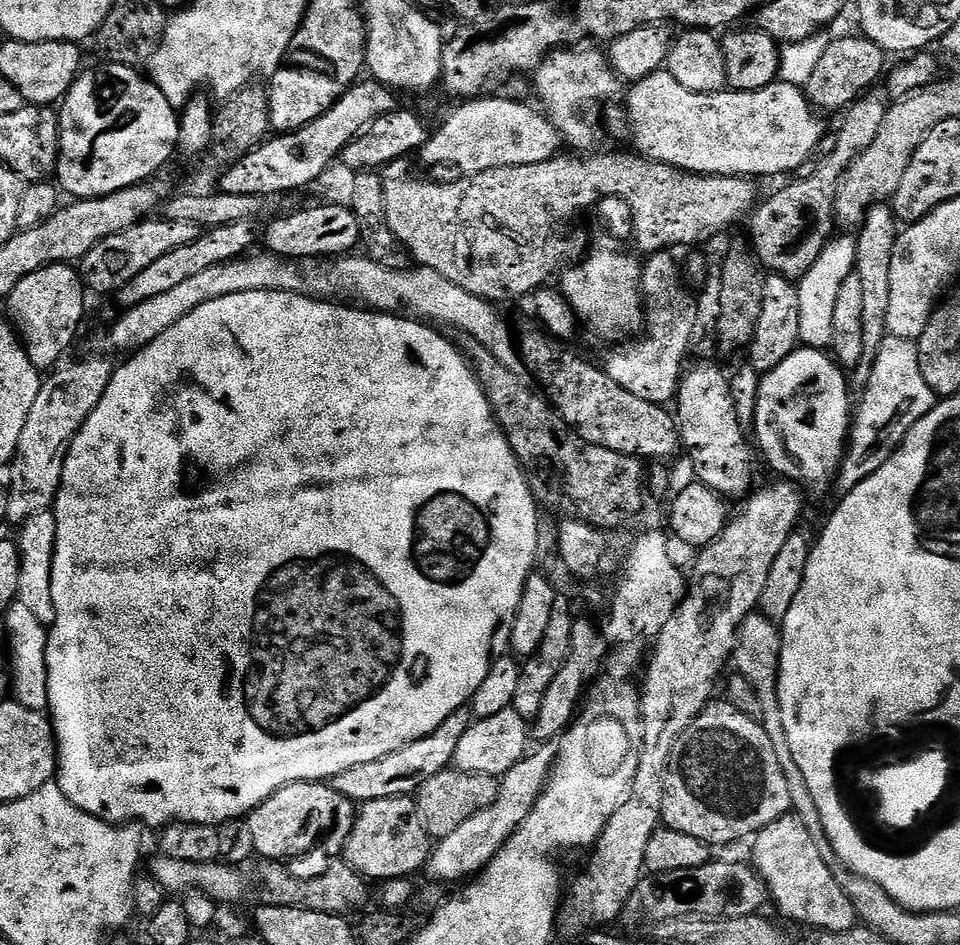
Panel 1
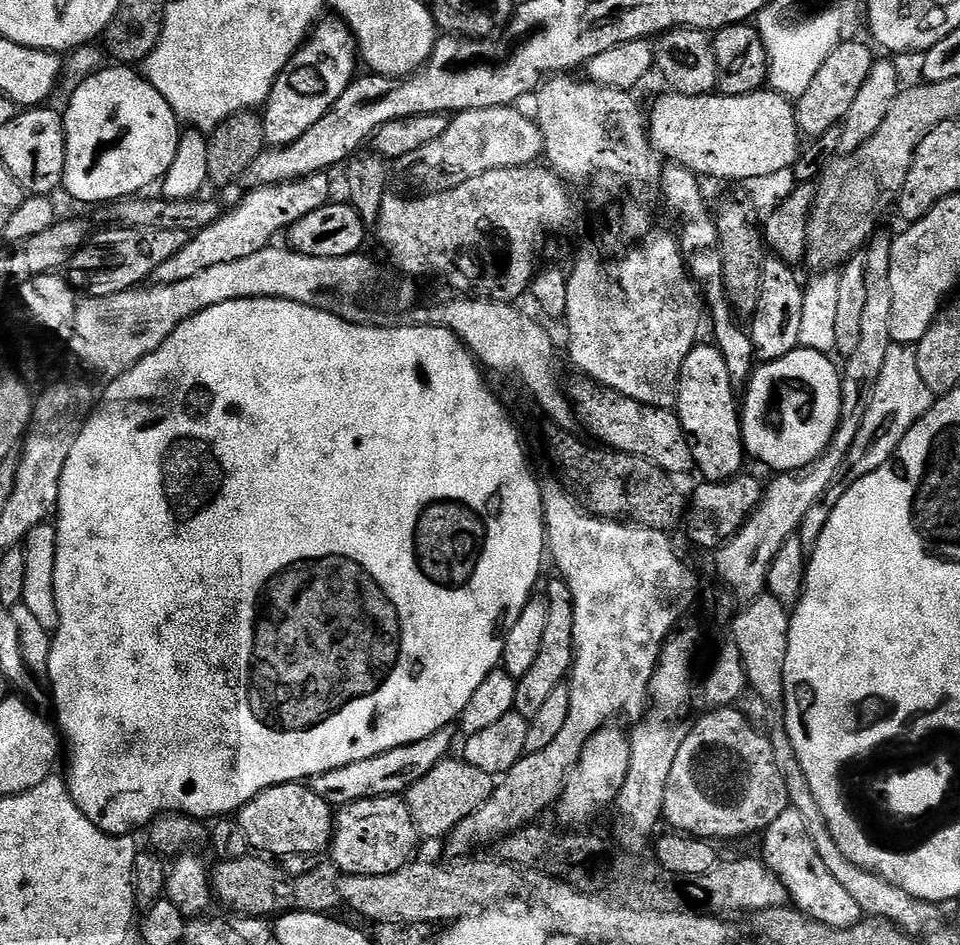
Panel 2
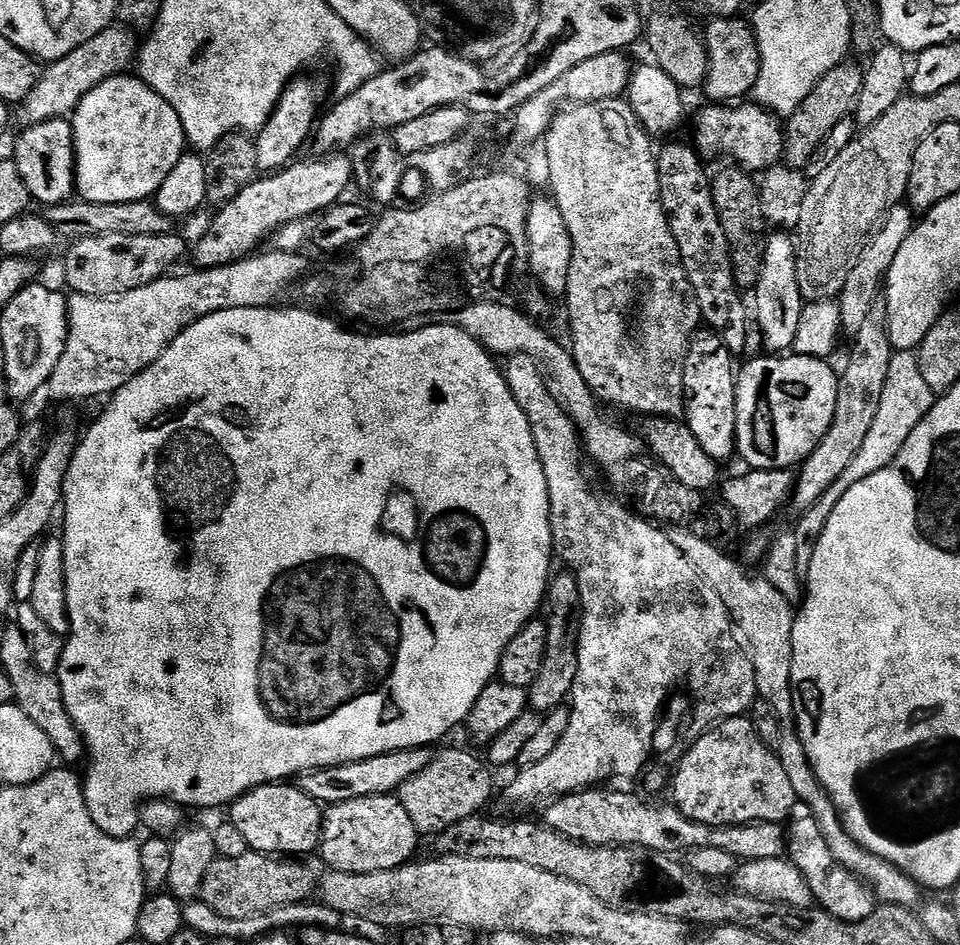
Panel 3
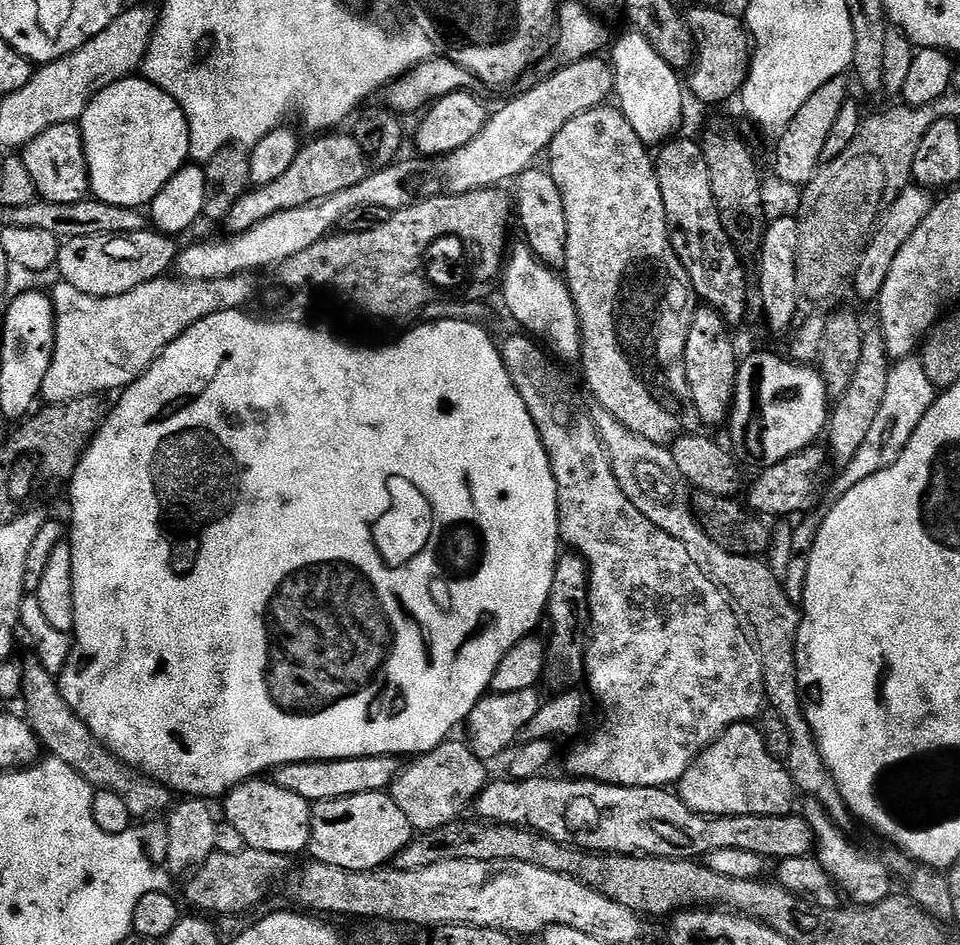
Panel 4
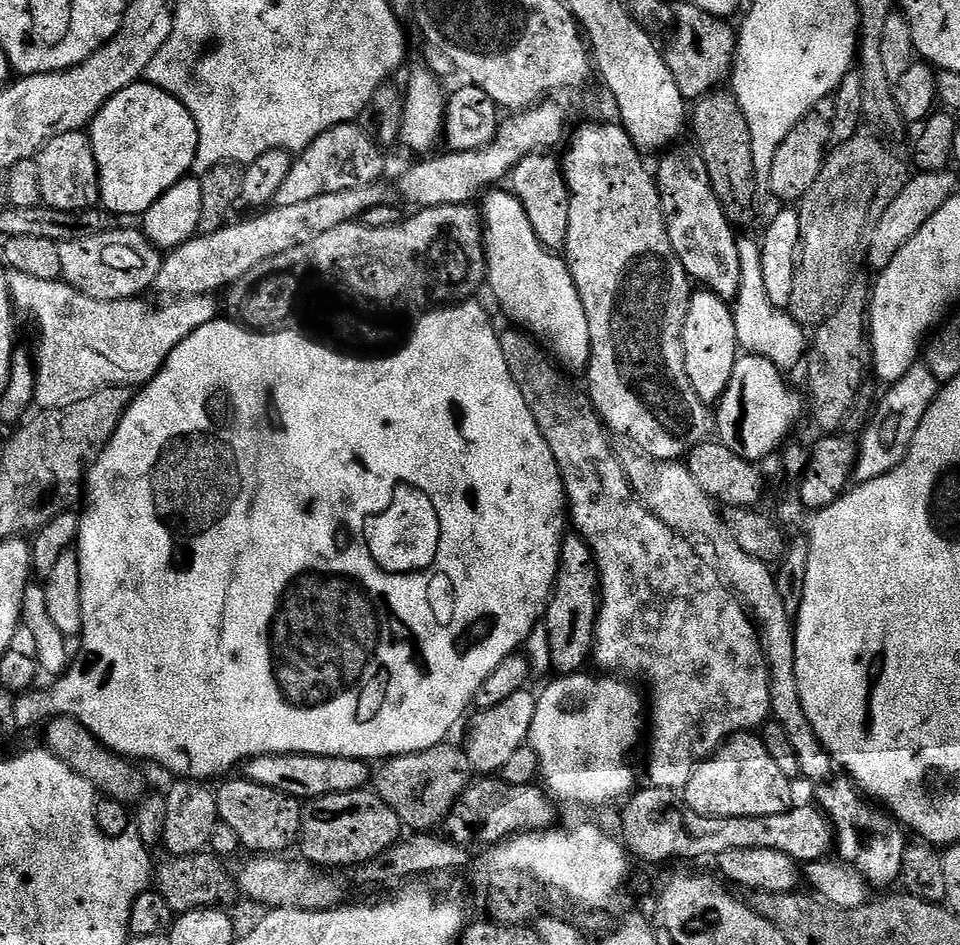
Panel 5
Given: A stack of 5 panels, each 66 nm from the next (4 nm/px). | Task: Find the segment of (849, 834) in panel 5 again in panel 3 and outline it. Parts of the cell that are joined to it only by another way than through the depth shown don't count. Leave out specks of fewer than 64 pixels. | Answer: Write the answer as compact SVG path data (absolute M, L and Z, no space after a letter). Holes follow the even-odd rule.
M799 802L792 808L792 815L786 824L786 856L802 874L802 878L806 878L813 901L834 918L842 922L862 922L862 918L870 918L878 906L872 889L853 872L847 872L830 854L826 838L822 838L822 830L818 830L818 822L810 806Z

